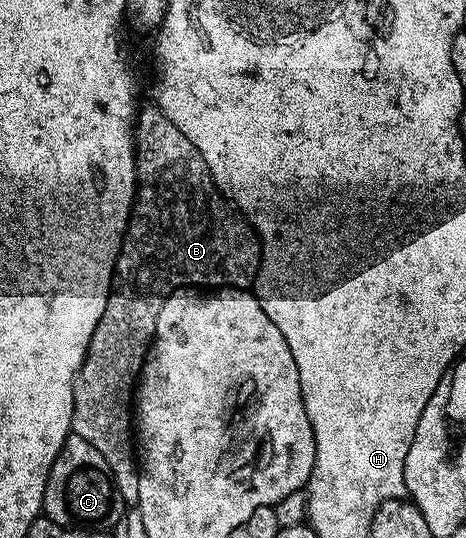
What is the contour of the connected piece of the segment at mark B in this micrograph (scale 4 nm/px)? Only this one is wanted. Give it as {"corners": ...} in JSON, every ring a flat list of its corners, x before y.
{"corners":[[151,105,151,107,145,108,144,111,142,108,138,112,133,134,135,137,135,174,138,183,137,198,132,206,131,220,127,222,127,232,123,234,123,245,115,262,115,278,107,297,105,313,101,313,101,321,97,321,97,329,91,331,89,349,83,357,83,365,75,378,75,384,73,385,73,421,71,422,72,432,81,436,85,441,89,441,89,445,93,445,93,449,97,449,97,453,101,453,101,457,105,457,105,465,109,465,120,500,127,505,135,505,139,502,140,466,137,462,137,440,133,434,133,396,137,390,139,373,143,369,143,364,147,362,149,344,154,338,157,313,163,306,165,292,170,293,180,289,218,289,221,287,250,288,259,275,259,257,261,254,259,236,255,234,254,227,215,190,215,182,211,180,209,169,205,165,205,161,197,153,195,146,189,141,189,137,185,137,185,133,181,133,181,129,177,129,177,125,173,125,173,121,169,121,169,117,165,117,165,113,160,111,158,106]]}

